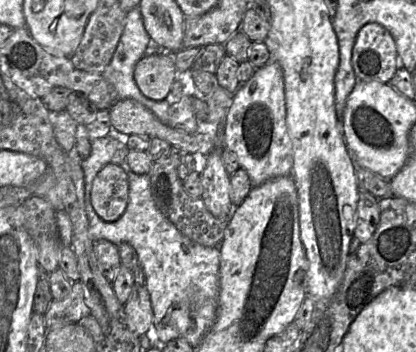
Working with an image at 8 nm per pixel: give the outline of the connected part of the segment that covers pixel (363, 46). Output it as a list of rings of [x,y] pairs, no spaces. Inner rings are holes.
[[[376,22],[361,27],[352,50],[352,67],[358,81],[390,84],[399,63],[395,41],[385,27]]]

